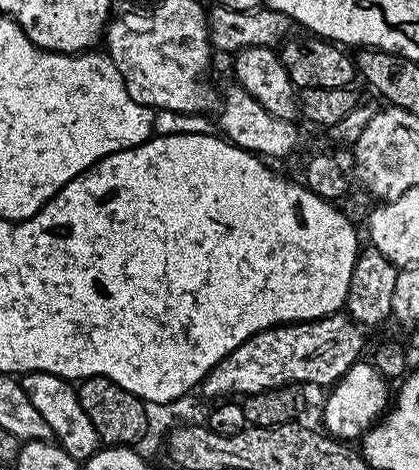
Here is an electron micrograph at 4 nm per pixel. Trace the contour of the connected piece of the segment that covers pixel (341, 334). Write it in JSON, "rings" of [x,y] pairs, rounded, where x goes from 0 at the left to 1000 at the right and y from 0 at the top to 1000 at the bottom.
{"rings":[[[819,662],[788,666],[783,674],[759,674],[754,683],[649,691],[644,700],[609,709],[554,751],[527,762],[484,800],[480,830],[494,845],[551,849],[563,840],[621,836],[673,819],[797,821],[828,794],[833,764],[854,762],[864,753],[857,749],[866,743],[866,709],[869,702]]]}

